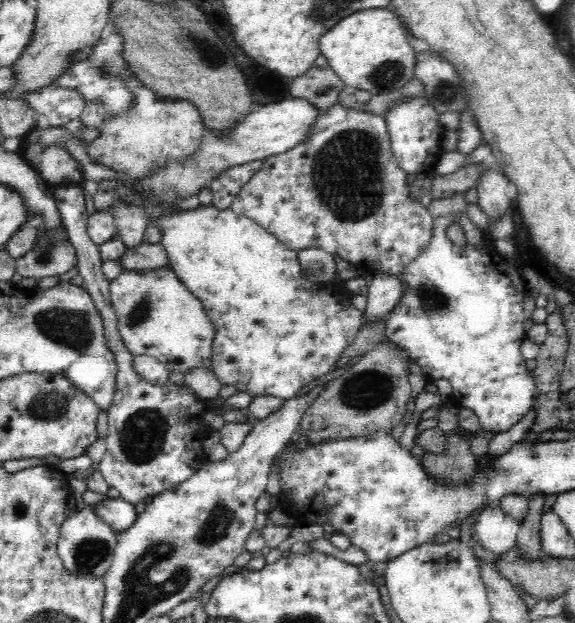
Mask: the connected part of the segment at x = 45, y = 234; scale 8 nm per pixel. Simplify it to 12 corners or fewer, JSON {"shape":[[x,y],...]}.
{"shape":[[39,227],[16,259],[25,278],[61,278],[77,264],[67,229]]}

